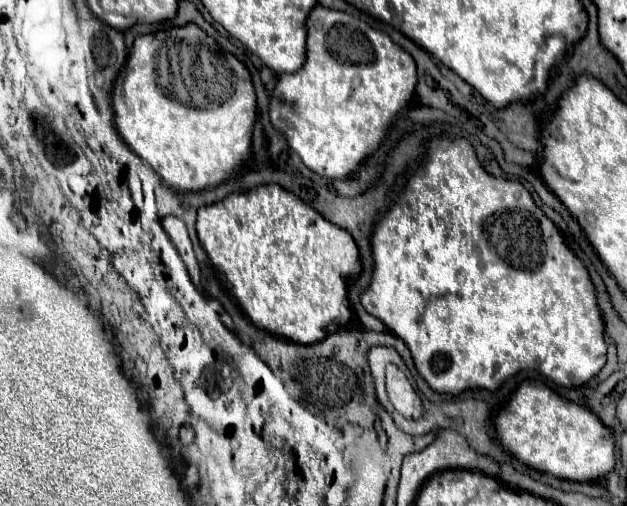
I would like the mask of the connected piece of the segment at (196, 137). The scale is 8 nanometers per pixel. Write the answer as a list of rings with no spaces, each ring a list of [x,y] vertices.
[[[155,33],[139,35],[127,65],[115,81],[113,109],[117,131],[171,189],[203,191],[215,187],[251,161],[251,137],[257,119],[257,97],[251,75],[243,67],[239,85],[235,85],[235,97],[227,105],[219,105],[215,113],[187,109],[187,105],[179,105],[179,101],[171,101],[171,97],[159,93],[159,85],[155,85],[155,49],[159,49]]]

